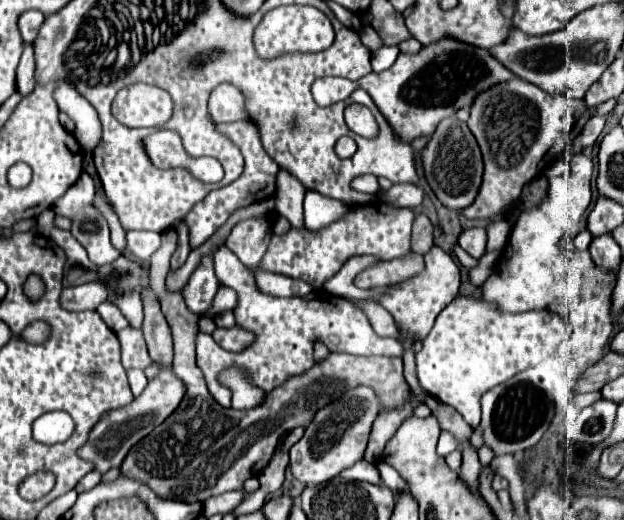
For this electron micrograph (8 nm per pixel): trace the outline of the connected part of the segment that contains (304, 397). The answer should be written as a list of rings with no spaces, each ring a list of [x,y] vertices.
[[[169,228],[163,232],[159,254],[151,258],[149,286],[159,296],[161,310],[173,332],[173,370],[185,380],[187,394],[183,404],[163,424],[159,424],[149,436],[145,436],[129,450],[125,462],[121,464],[121,474],[137,476],[141,482],[149,484],[149,488],[153,488],[157,496],[173,496],[173,488],[181,488],[181,492],[185,492],[185,502],[207,500],[211,496],[243,488],[243,482],[247,478],[259,476],[259,472],[273,458],[281,438],[297,426],[307,428],[315,414],[323,406],[333,402],[333,392],[337,400],[359,384],[371,386],[379,400],[379,414],[403,408],[413,398],[413,392],[403,378],[401,358],[359,358],[343,352],[331,352],[325,360],[315,362],[307,372],[289,376],[281,386],[267,392],[261,406],[255,406],[251,410],[223,408],[209,394],[203,372],[195,364],[193,336],[197,334],[199,316],[193,316],[193,312],[187,310],[185,300],[179,292],[169,292],[165,288],[169,258],[175,248],[177,232]]]

